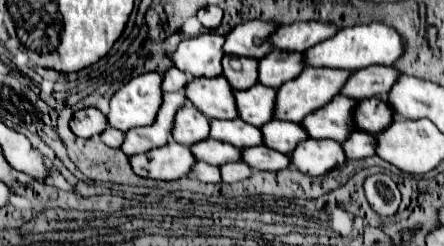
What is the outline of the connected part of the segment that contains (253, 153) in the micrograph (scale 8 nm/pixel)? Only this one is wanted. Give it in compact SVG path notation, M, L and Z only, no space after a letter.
M266 145L260 147L246 147L242 149L244 161L258 171L280 171L290 167L290 157L284 153L276 153L276 149L268 149Z

